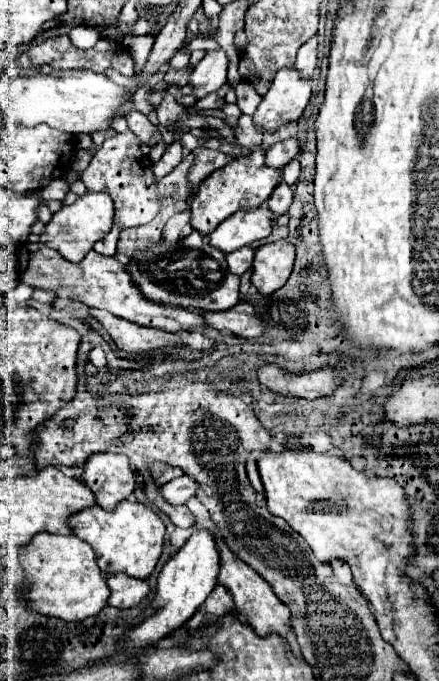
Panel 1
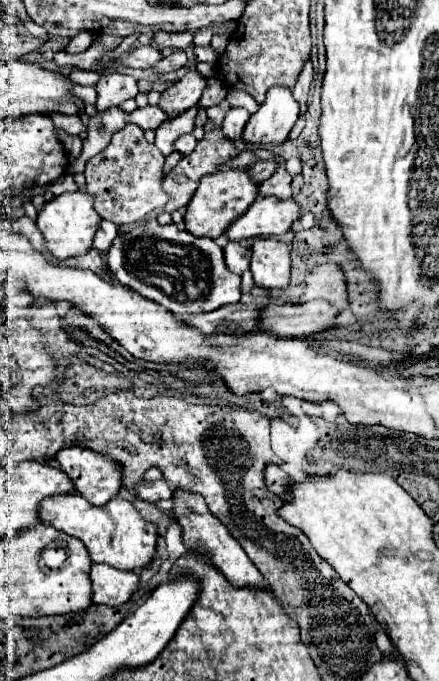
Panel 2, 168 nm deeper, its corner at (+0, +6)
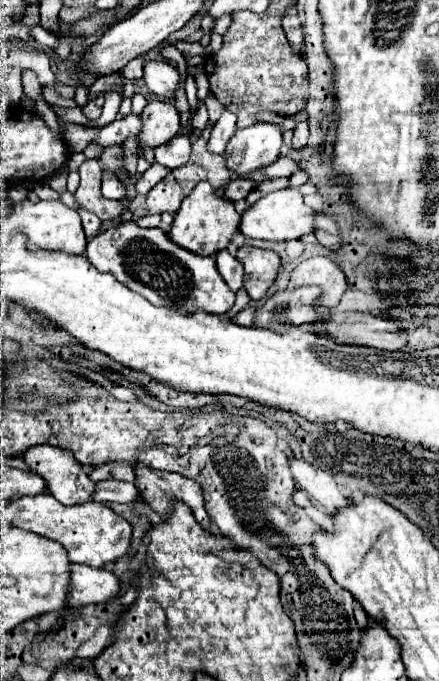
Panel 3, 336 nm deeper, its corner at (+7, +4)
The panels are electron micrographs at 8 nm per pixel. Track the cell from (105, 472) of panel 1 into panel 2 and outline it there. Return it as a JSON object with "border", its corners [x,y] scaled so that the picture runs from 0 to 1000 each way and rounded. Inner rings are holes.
{"border":[[[162,653],[162,656],[144,656],[125,674],[139,683],[139,692],[153,695],[153,700],[166,706],[171,721],[194,730],[203,739],[212,742],[239,742],[248,733],[257,733],[267,727],[267,721],[276,718],[276,695],[267,692],[267,680],[257,674],[244,674],[226,665],[198,662],[180,653]]]}

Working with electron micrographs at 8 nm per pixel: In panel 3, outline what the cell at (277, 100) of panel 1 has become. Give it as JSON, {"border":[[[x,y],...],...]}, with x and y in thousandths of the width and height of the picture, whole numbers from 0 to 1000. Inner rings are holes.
{"border":[[[583,181],[542,189],[515,216],[515,239],[538,257],[624,239],[638,228],[642,192],[624,181]]]}

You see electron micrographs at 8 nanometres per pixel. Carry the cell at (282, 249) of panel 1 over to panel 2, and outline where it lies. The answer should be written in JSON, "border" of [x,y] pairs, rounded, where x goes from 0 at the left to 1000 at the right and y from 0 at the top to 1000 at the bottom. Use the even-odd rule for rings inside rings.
{"border":[[[585,351],[572,369],[572,401],[581,419],[604,424],[649,424],[663,401],[658,363],[626,351]]]}

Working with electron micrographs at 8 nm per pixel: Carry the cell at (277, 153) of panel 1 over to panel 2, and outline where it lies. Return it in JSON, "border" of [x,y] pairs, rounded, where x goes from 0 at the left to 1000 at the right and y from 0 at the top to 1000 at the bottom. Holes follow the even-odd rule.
{"border":[[[585,236],[572,248],[567,248],[567,260],[581,269],[599,269],[604,263],[613,263],[626,251],[626,236]]]}

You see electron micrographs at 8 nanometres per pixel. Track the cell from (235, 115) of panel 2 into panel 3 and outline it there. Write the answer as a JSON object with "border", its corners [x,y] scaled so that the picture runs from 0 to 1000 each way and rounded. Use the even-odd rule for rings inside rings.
{"border":[[[519,160],[506,163],[506,172],[497,175],[497,181],[483,186],[483,198],[474,207],[474,222],[483,225],[510,225],[524,201],[538,195],[538,169]]]}

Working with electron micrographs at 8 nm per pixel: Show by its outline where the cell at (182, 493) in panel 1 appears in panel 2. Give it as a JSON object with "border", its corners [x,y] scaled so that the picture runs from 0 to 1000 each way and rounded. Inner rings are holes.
{"border":[[[317,706],[308,712],[308,724],[312,733],[321,736],[339,736],[339,739],[358,739],[362,733],[390,733],[394,718],[380,712],[380,706]]]}

